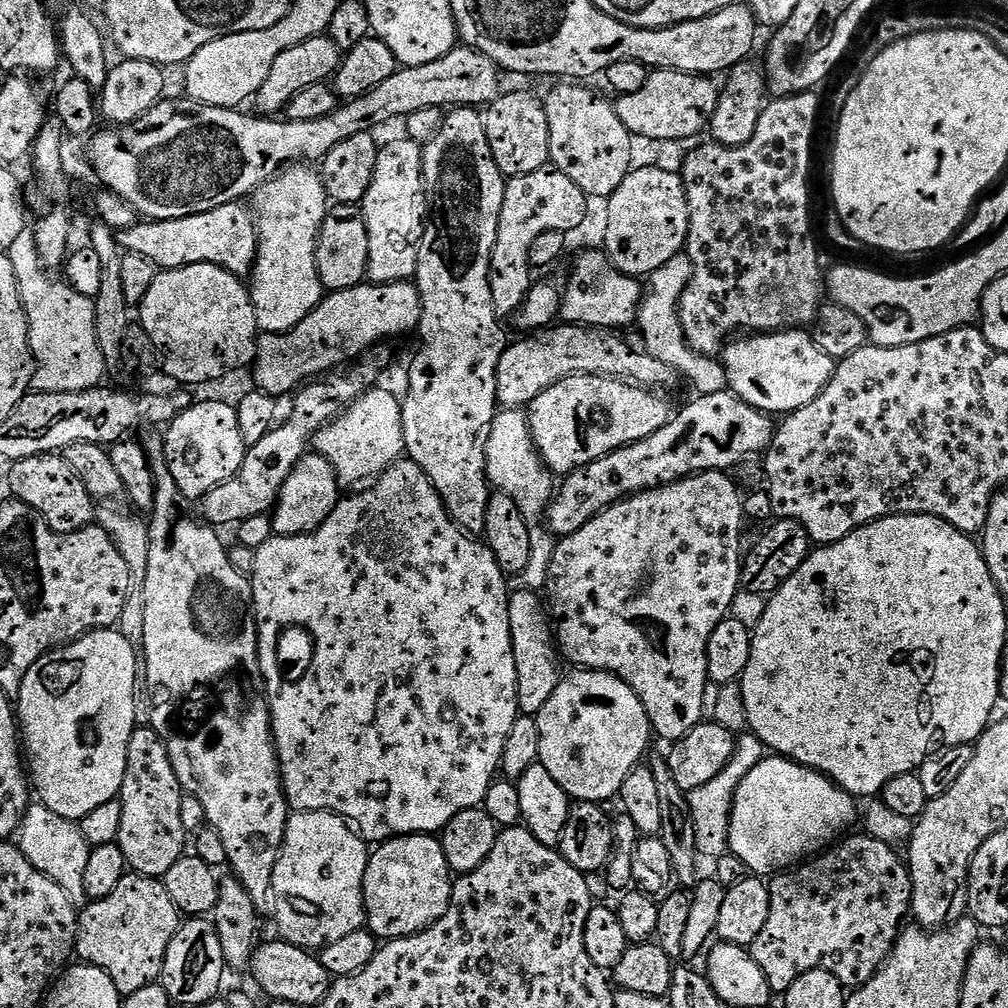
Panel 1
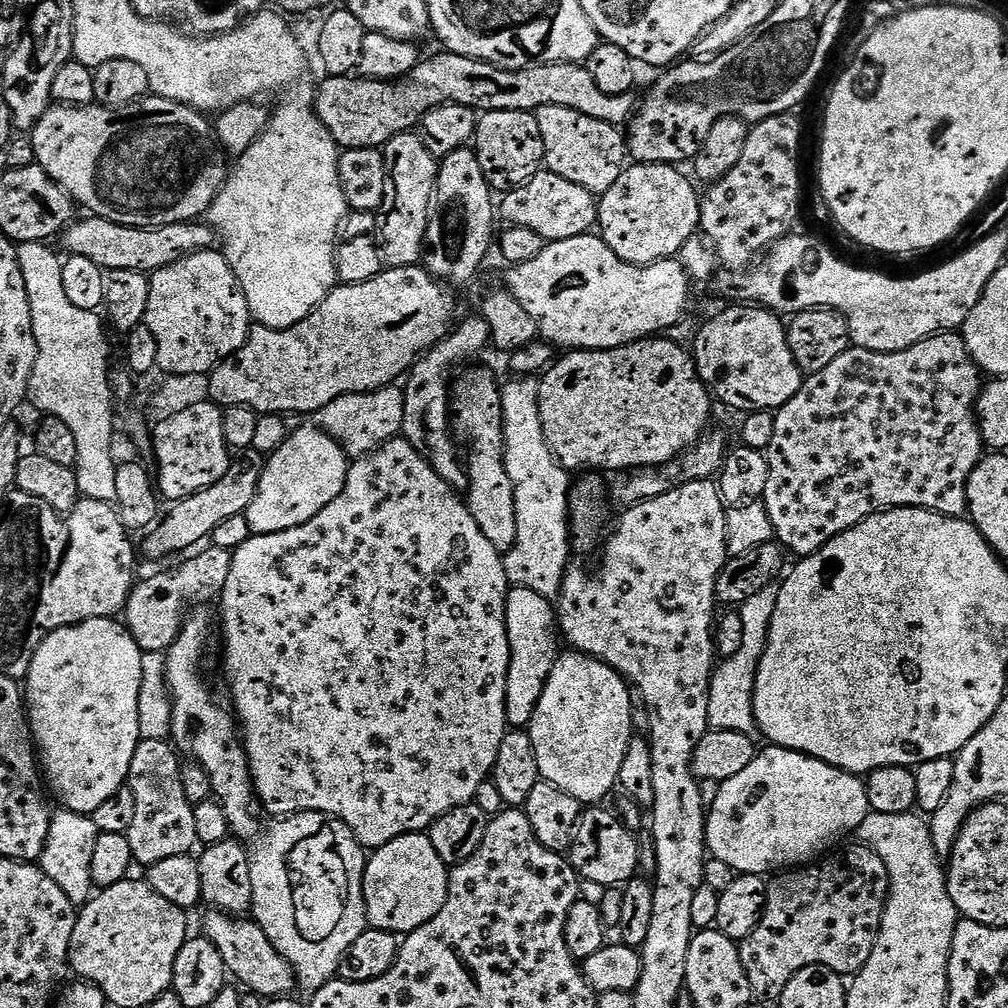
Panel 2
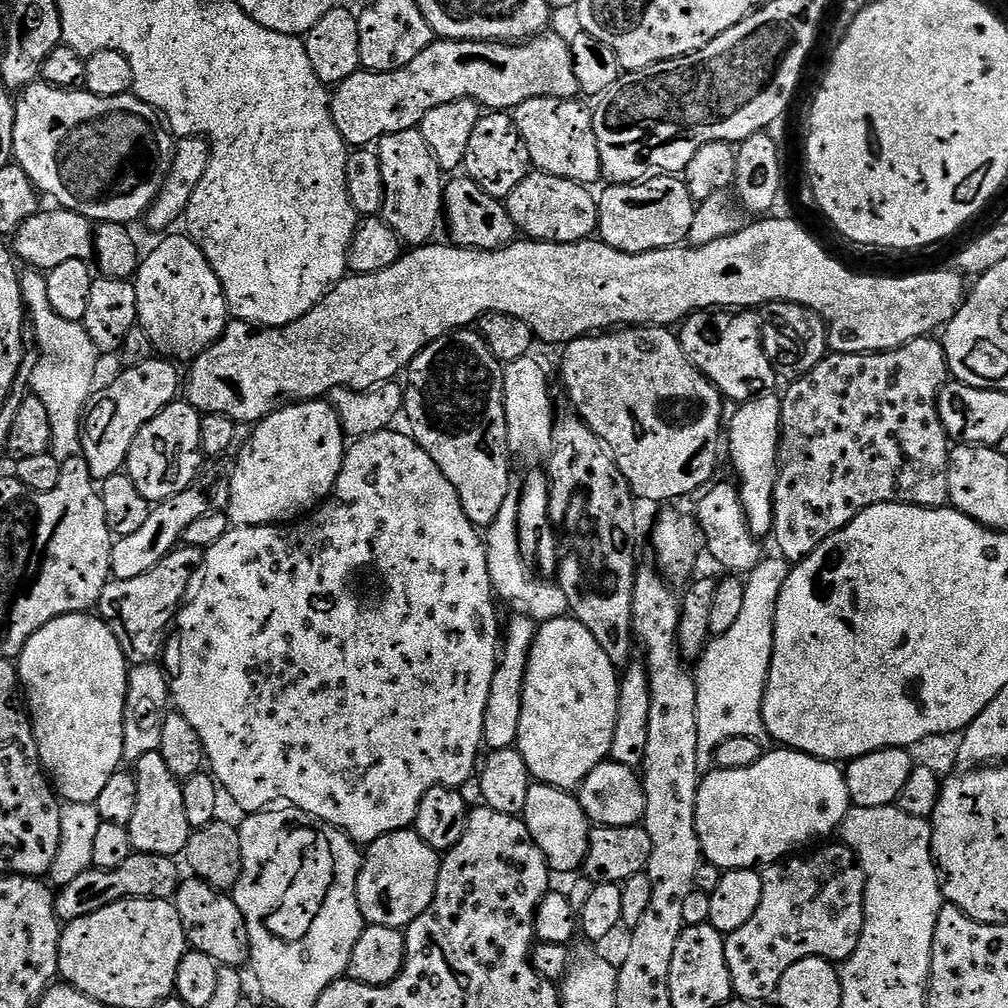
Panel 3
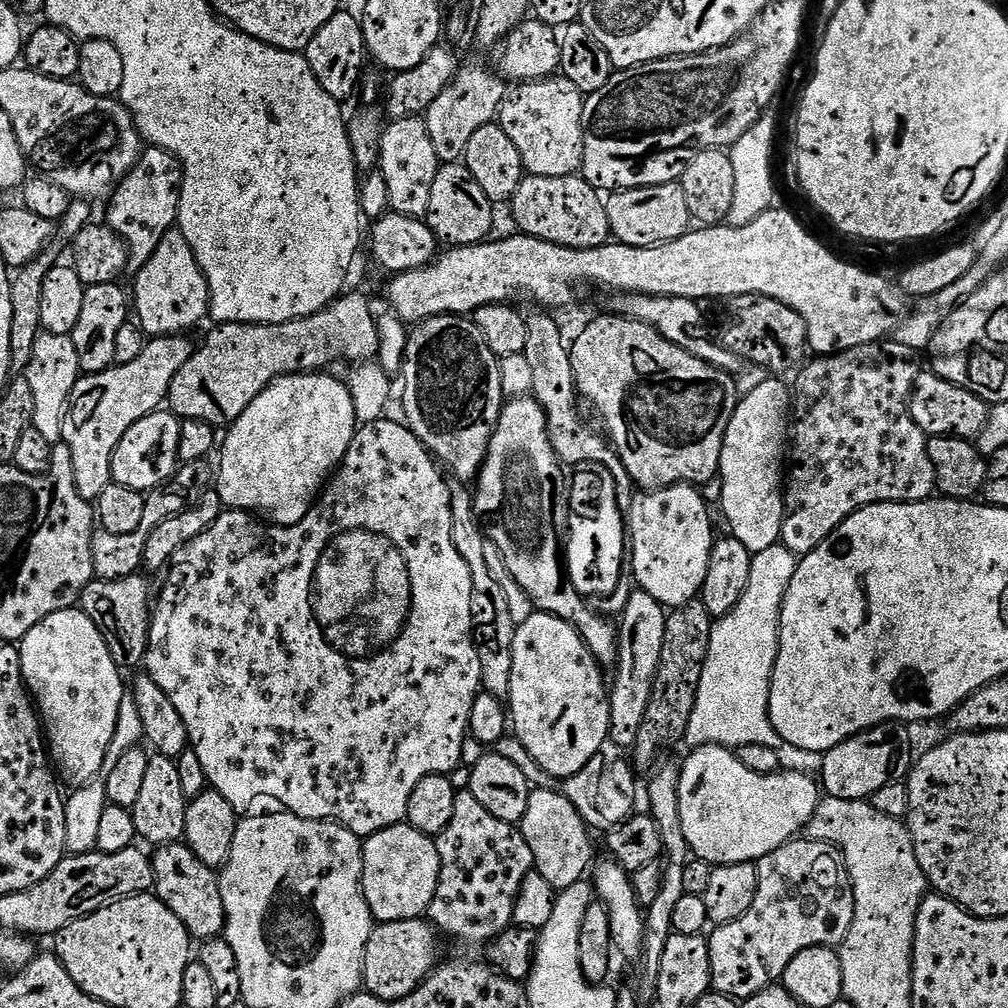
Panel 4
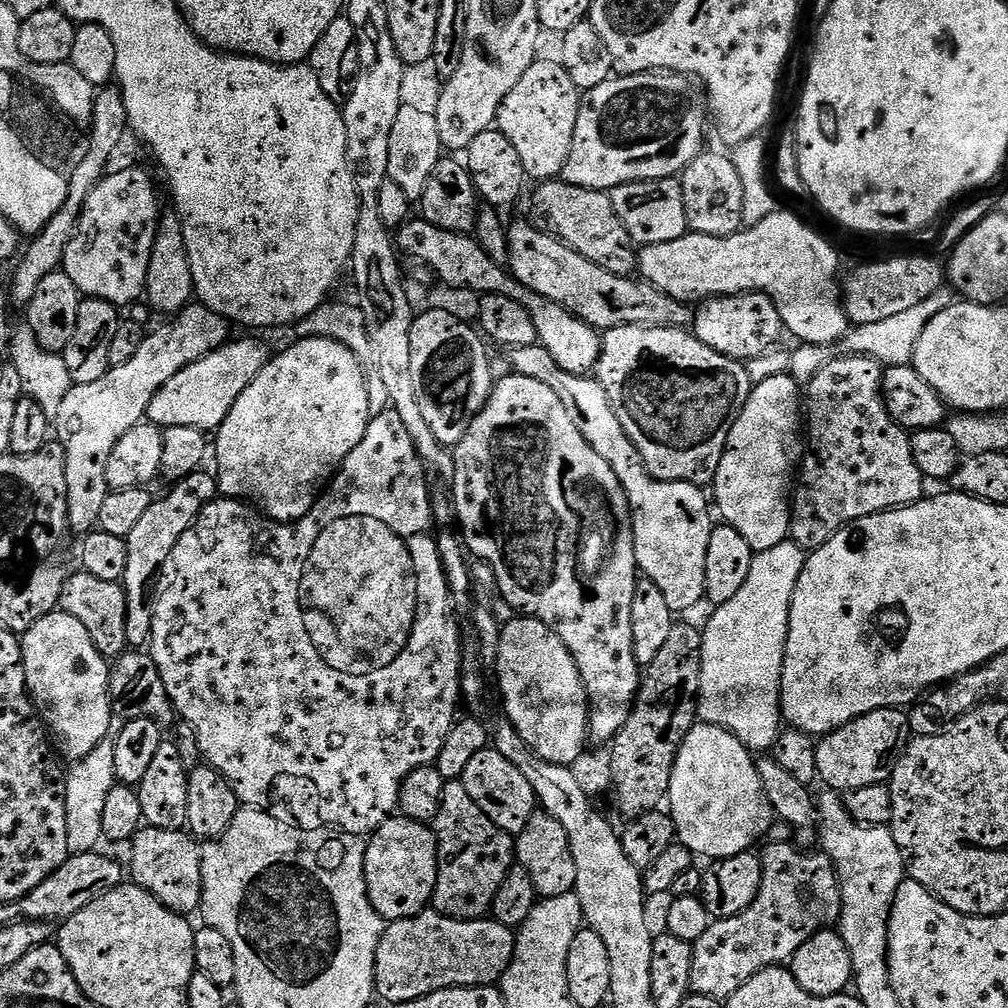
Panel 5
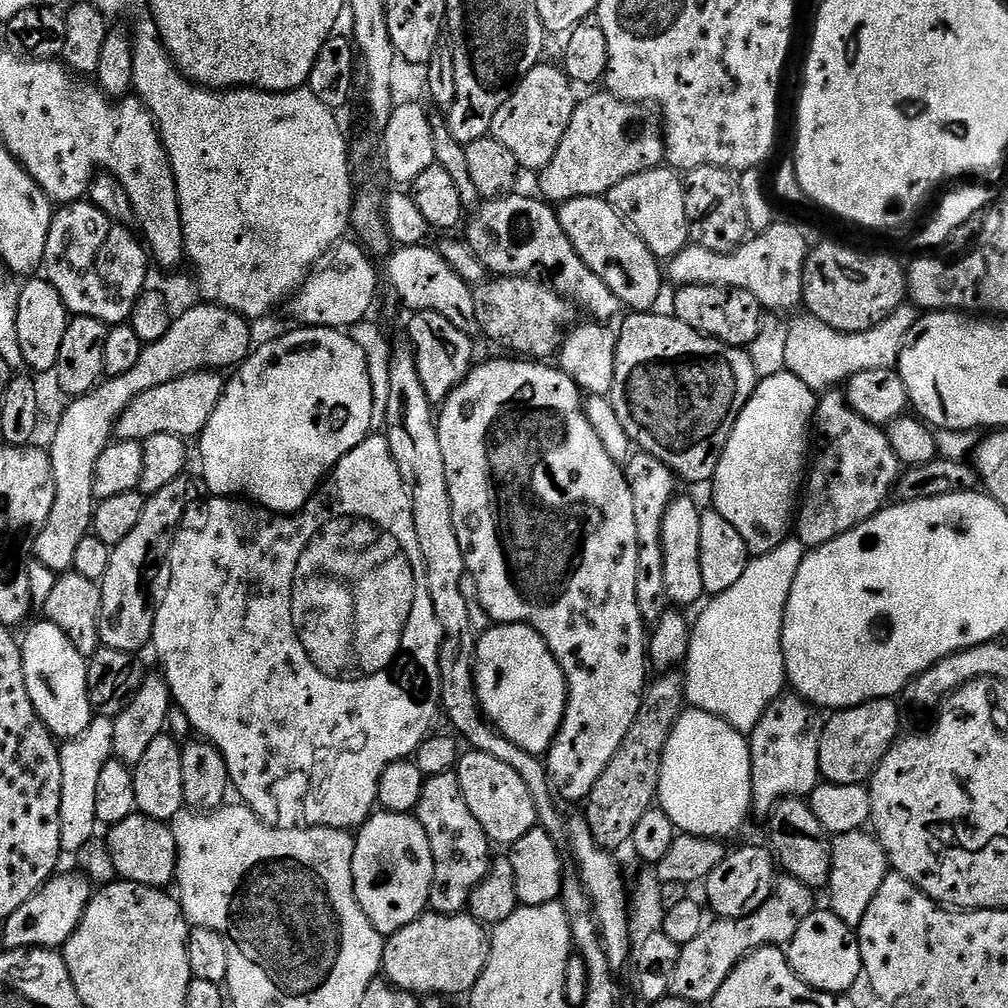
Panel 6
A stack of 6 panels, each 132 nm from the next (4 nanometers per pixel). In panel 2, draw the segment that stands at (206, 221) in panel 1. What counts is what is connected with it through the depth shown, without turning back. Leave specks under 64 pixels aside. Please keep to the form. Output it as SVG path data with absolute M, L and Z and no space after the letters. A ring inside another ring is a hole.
M89 215L87 219L77 219L64 228L62 239L64 238L65 253L90 258L90 262L105 270L138 270L151 274L192 252L209 251L214 244L214 233L204 222L131 228L103 220L100 216Z

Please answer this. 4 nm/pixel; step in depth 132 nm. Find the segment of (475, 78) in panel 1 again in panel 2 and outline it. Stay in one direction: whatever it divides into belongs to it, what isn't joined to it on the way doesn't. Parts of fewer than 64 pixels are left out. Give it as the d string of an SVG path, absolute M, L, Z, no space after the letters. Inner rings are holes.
M151 94L121 108L105 108L103 104L95 102L85 104L82 108L72 108L68 104L50 106L42 114L40 120L31 127L30 135L32 135L32 152L36 155L35 163L62 191L67 192L81 209L82 207L89 208L87 211L91 215L100 216L103 220L131 228L157 228L167 224L186 224L203 217L217 193L220 192L220 187L228 179L230 171L229 165L224 165L225 153L218 147L213 121L205 113L198 112L195 108L185 104L179 104L173 100Z

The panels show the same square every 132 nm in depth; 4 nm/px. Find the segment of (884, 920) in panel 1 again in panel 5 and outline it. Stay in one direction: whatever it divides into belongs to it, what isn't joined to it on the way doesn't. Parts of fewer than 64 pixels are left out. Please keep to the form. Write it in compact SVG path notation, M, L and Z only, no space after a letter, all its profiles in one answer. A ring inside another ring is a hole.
M792 842L772 844L762 852L762 863L764 881L760 893L754 898L750 907L739 912L737 916L725 920L713 919L706 932L692 944L690 986L697 996L713 996L721 1002L727 1000L730 994L734 994L734 990L750 982L754 974L791 961L792 955L814 933L831 929L840 919L842 906L840 880L836 877L836 868L832 865L827 852L805 850Z

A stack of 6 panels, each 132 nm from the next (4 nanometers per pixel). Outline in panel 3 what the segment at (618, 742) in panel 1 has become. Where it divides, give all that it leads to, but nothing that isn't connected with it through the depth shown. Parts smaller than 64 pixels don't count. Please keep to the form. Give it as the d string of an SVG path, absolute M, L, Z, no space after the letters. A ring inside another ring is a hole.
M567 615L537 627L528 655L522 692L522 718L518 722L515 743L533 781L576 790L596 766L609 759L614 742L614 726L618 722L620 682L618 670L610 662L606 650L598 646L598 638L586 630L581 620Z

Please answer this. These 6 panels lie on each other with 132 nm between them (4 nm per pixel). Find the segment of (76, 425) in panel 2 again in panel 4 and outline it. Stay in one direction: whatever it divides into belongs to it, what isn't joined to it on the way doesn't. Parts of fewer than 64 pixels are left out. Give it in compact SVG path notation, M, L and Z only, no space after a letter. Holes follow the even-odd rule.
M41 331L34 342L34 354L30 358L26 378L30 382L30 390L34 390L34 418L32 427L54 446L61 443L64 435L64 413L72 398L72 391L82 373L78 362L78 350L74 350L71 336L50 334Z

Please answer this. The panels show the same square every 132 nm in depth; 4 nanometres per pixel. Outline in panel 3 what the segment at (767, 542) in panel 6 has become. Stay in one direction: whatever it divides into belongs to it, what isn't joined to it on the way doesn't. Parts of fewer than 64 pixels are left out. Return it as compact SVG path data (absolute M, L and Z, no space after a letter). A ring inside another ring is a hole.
M757 394L752 399L743 401L733 416L731 413L730 423L726 428L726 452L732 455L732 464L740 475L740 500L748 516L752 533L758 538L764 538L767 532L769 535L773 531L772 499L776 493L776 479L780 473L781 397L772 395L776 394Z

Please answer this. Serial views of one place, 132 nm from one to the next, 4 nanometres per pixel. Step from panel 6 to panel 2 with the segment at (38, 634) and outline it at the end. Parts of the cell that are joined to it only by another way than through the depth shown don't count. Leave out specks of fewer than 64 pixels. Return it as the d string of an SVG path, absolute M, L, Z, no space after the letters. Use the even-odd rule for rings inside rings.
M90 618L81 624L66 626L62 630L52 632L38 646L34 658L30 662L30 670L26 677L26 711L28 722L32 725L32 738L38 753L38 764L42 769L43 779L47 787L56 791L56 796L61 800L63 807L69 812L83 812L90 814L106 802L114 793L125 787L130 774L130 762L134 762L134 750L140 745L140 731L138 730L138 690L142 686L142 658L138 642L128 633L127 627L116 618Z

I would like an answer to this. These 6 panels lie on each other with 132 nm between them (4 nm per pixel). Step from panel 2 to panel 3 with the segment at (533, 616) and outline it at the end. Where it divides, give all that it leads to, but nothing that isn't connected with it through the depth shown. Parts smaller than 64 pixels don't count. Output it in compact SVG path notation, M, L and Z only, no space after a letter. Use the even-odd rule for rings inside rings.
M523 614L513 615L508 624L508 641L503 641L502 655L499 657L494 674L494 682L490 686L488 709L484 719L484 744L489 749L511 748L518 738L518 722L522 718L522 692L526 678L528 655L536 637L538 627L536 621Z

